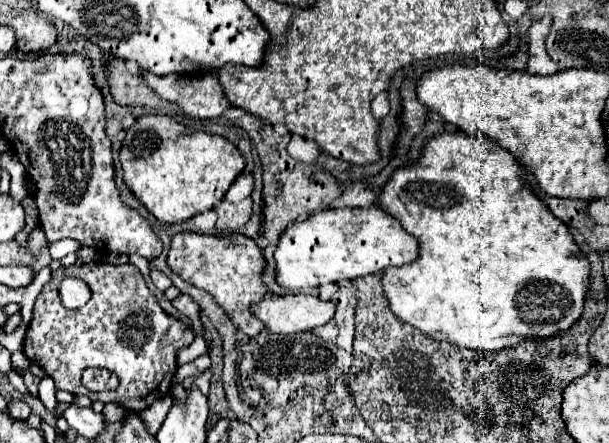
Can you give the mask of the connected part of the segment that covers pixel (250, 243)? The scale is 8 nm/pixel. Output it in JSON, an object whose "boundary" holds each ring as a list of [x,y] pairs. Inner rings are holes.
{"boundary":[[[182,232],[172,238],[168,264],[178,276],[182,276],[192,286],[214,294],[214,300],[224,308],[224,312],[238,330],[242,330],[248,336],[258,336],[264,330],[264,324],[250,314],[252,300],[258,302],[268,292],[268,288],[262,282],[266,260],[252,238],[242,234],[204,236],[194,232]]]}

